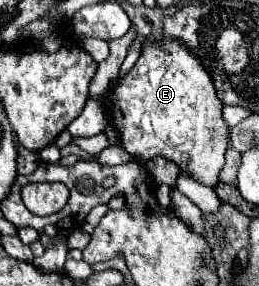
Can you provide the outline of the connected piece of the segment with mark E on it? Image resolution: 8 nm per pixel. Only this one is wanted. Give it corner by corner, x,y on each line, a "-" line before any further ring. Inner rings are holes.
163,39
155,43
145,41
137,63
129,69
127,75
117,79
117,87
111,87
101,103
107,121
113,125
123,141
123,149
137,161
165,157
177,163
181,173
193,177
195,181
201,181
201,185
207,185
209,189
217,187
219,173
225,165
225,151
229,149
229,127
221,117
223,103
217,97
209,71
201,65
201,61
185,43
177,39

